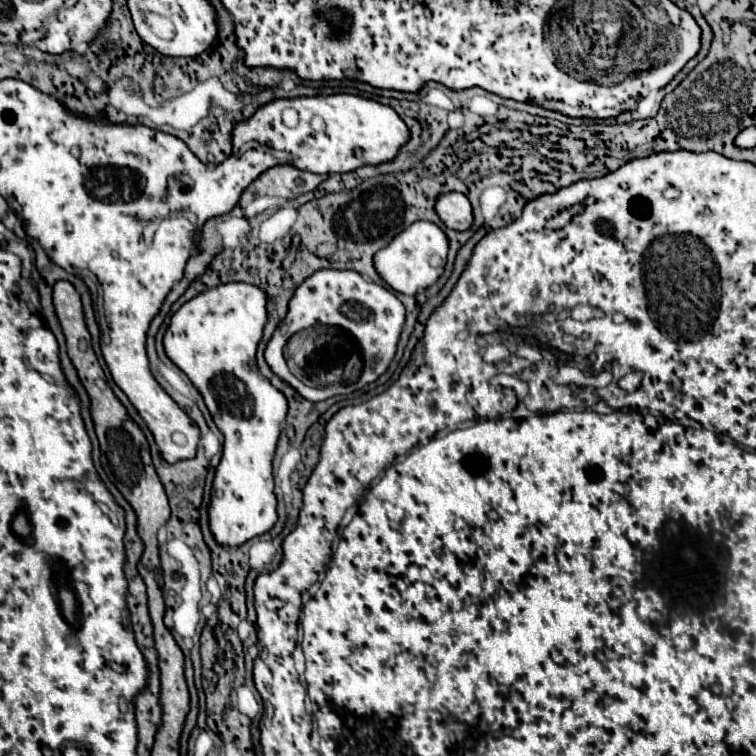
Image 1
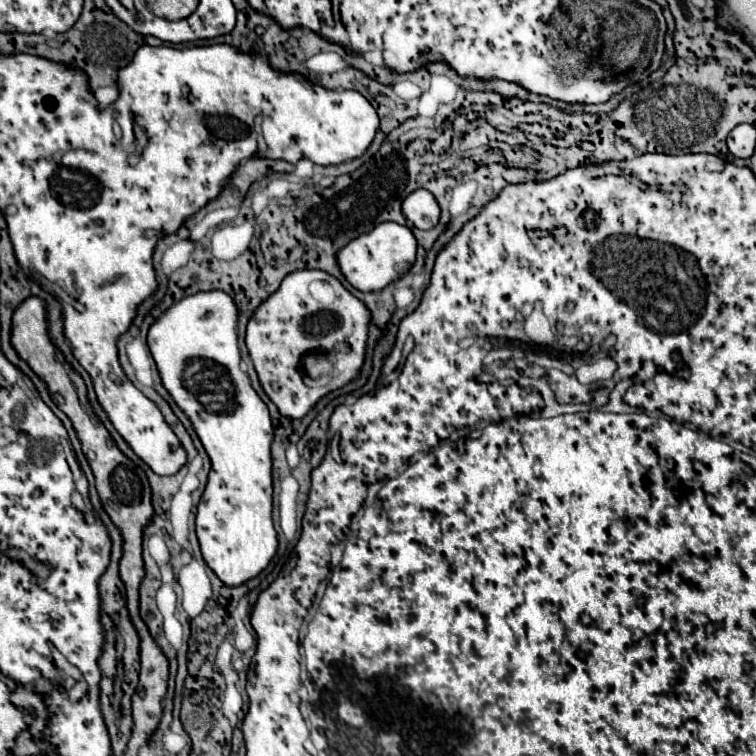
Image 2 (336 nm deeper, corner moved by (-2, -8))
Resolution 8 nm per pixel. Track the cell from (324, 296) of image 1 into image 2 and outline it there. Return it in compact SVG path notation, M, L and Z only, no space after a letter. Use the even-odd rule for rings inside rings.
M297 270L285 276L279 290L255 310L253 318L247 324L245 338L249 356L259 374L259 382L283 416L303 418L323 396L349 384L359 376L367 352L371 318L371 310L359 298L355 298L335 276L323 270ZM305 348L325 348L325 352L333 352L333 356L337 356L337 364L341 364L341 376L337 376L337 380L329 380L327 376L314 379L304 372L297 372L297 360L301 360L301 352L305 352Z

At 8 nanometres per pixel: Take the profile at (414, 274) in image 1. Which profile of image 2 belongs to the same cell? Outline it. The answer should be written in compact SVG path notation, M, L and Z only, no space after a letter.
M385 222L373 228L373 232L367 232L365 236L359 236L353 240L353 244L347 244L339 254L337 262L341 266L341 272L361 292L377 292L385 286L397 282L401 276L405 276L417 258L417 238L413 232L401 224Z

